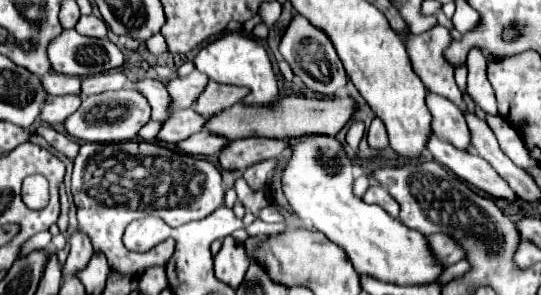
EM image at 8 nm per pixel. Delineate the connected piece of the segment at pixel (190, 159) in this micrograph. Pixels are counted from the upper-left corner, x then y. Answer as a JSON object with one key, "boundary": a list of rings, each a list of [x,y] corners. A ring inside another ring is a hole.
{"boundary":[[[132,140],[108,144],[86,142],[74,158],[72,196],[78,210],[78,228],[90,238],[94,252],[104,254],[112,270],[138,278],[152,266],[166,266],[175,243],[168,238],[146,254],[130,252],[122,244],[124,228],[132,220],[142,218],[142,214],[160,216],[168,226],[202,220],[224,202],[224,188],[216,164],[174,148]]]}

